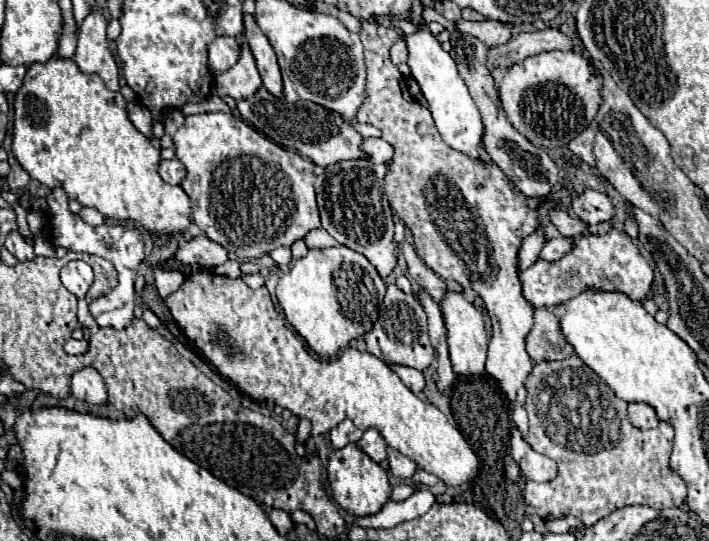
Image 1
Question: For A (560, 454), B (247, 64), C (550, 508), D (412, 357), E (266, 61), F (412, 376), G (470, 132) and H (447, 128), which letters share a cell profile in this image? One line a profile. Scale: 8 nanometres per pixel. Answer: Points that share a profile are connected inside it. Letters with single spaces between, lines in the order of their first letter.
A C
B
D
E
F
G H

